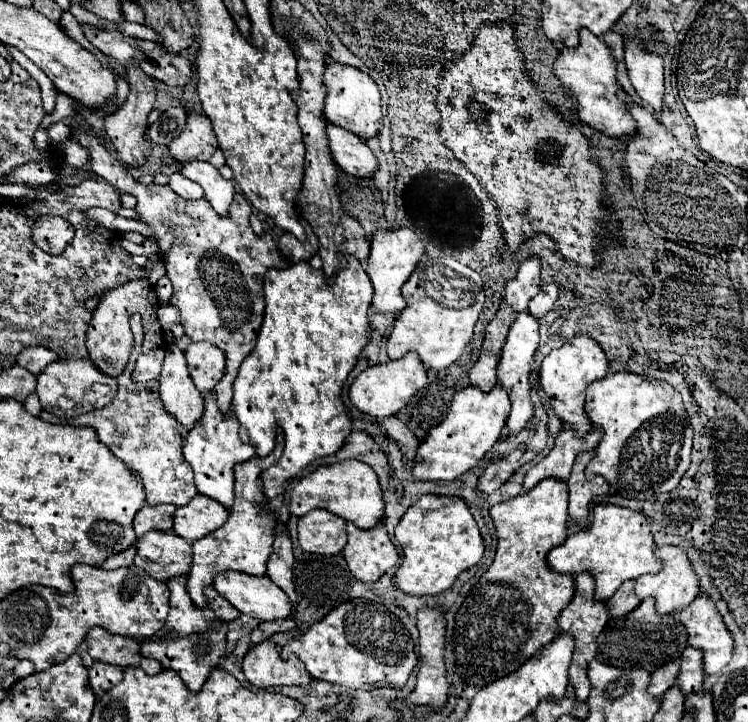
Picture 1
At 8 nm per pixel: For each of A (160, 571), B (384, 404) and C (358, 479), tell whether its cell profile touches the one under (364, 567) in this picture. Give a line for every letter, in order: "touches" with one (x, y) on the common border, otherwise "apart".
A: apart
B: apart
C: touches (360, 527)

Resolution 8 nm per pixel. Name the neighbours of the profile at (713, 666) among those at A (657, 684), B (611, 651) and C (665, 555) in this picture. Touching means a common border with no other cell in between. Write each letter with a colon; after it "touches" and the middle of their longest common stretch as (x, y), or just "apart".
A: apart
B: touches (683, 627)
C: touches (686, 607)

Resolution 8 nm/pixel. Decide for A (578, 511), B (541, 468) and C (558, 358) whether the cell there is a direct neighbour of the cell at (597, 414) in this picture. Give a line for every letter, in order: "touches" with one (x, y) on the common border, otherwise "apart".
A: touches (600, 476)
B: touches (600, 437)
C: touches (585, 399)

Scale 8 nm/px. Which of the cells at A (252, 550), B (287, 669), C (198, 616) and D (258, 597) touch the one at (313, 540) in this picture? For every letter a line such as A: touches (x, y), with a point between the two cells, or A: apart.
A: apart
B: apart
C: apart
D: apart

